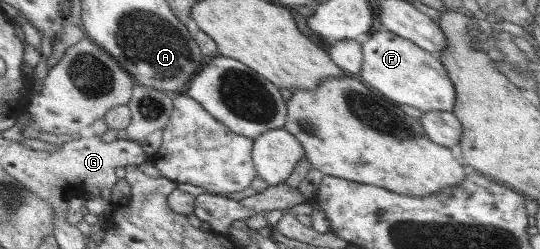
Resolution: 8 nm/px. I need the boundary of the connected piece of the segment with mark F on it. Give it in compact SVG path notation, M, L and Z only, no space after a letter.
M385 29L369 35L369 39L362 44L360 73L359 79L369 89L375 89L397 105L410 105L422 113L452 112L455 107L455 87L441 61L408 39Z

